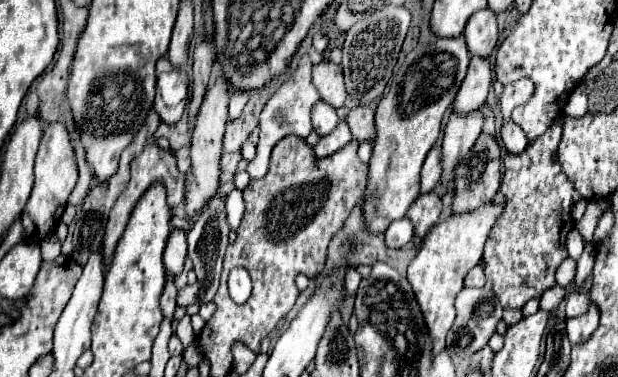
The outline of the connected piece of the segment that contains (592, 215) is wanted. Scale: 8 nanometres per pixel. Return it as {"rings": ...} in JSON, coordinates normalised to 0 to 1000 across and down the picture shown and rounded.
{"rings":[[[951,538],[945,576],[942,576],[939,592],[932,597],[932,607],[939,613],[939,623],[942,623],[942,634],[945,634],[948,645],[958,645],[958,623],[961,623],[961,607],[964,607],[964,597],[968,597],[968,570],[971,570],[971,565],[974,565],[974,554],[971,554],[968,538]]]}

